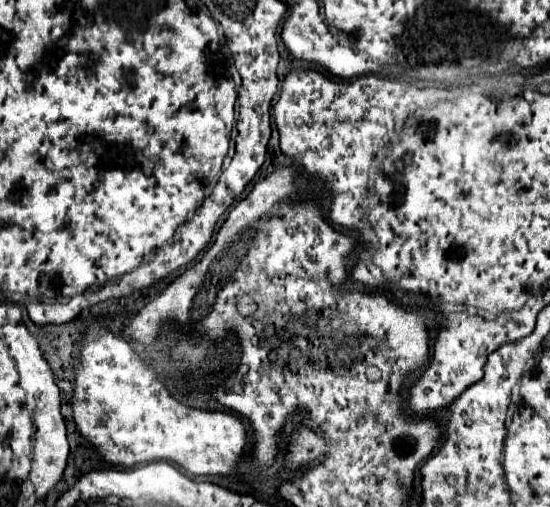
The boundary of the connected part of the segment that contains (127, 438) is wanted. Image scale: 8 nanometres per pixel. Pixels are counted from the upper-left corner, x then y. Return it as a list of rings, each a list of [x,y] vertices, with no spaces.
[[[93,323],[87,331],[81,351],[81,365],[75,369],[75,393],[71,399],[73,419],[77,423],[79,433],[95,445],[97,453],[113,463],[131,467],[145,461],[175,461],[183,469],[193,475],[235,475],[235,467],[239,457],[243,455],[245,445],[245,427],[243,423],[229,411],[207,411],[195,409],[179,403],[171,397],[167,387],[155,377],[155,373],[139,361],[137,353],[123,337],[115,337],[101,327],[101,323]]]

